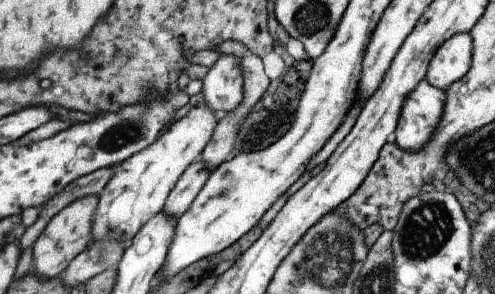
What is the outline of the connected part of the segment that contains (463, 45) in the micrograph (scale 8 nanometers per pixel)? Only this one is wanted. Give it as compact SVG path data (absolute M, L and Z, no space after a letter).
M469 32L454 34L444 40L431 55L424 74L425 80L439 90L459 80L469 68L472 40Z

